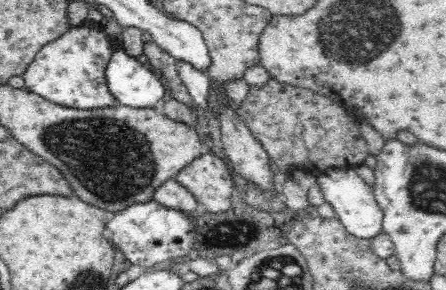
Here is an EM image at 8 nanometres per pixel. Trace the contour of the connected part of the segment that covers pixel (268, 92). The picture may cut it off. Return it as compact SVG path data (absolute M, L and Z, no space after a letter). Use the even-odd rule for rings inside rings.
M272 76L264 85L248 86L245 99L237 105L239 116L279 173L289 175L299 169L323 173L329 167L357 166L367 156L366 142L351 111L341 101L313 90L312 86L293 85Z

